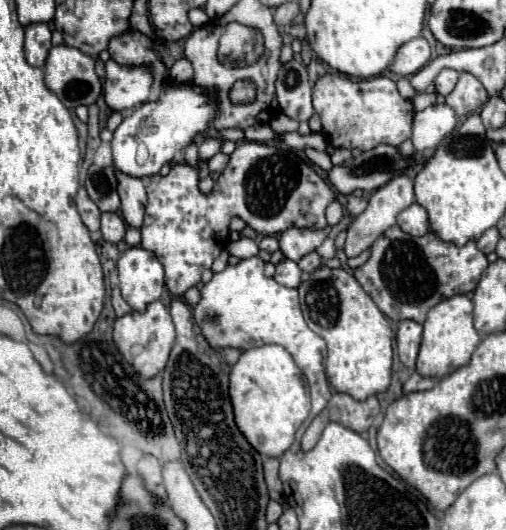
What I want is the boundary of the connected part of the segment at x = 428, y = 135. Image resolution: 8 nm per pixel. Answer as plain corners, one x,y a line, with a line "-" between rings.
434,104
414,114
412,142
416,152
434,150
456,128
456,114
446,104

